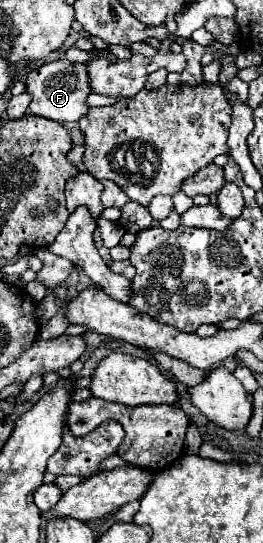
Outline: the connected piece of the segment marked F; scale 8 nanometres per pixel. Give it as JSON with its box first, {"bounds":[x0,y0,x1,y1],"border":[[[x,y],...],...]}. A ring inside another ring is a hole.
{"bounds":[25,61,91,123],"border":[[[69,61],[43,63],[41,67],[27,73],[25,87],[27,93],[31,95],[31,105],[29,105],[31,115],[59,123],[71,123],[71,121],[79,121],[81,115],[87,113],[89,109],[85,97],[91,93],[91,89],[87,83],[87,71],[83,63],[69,63]]]}

